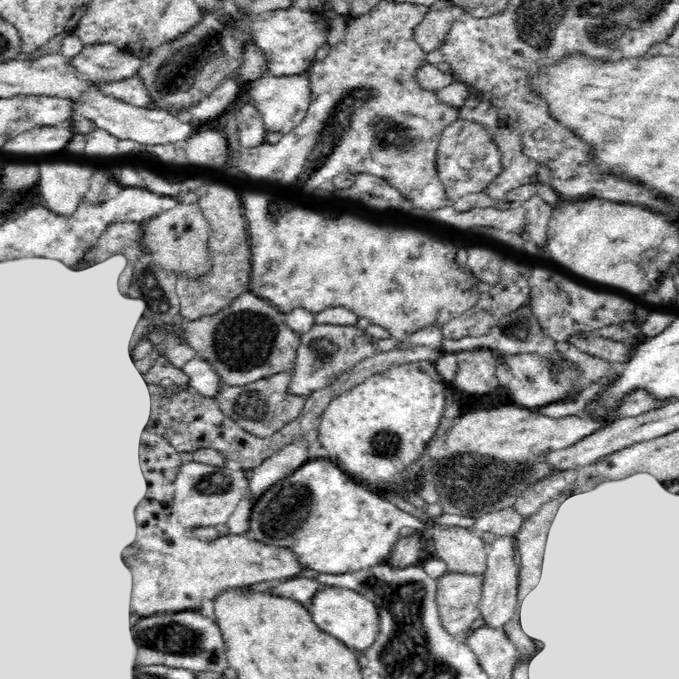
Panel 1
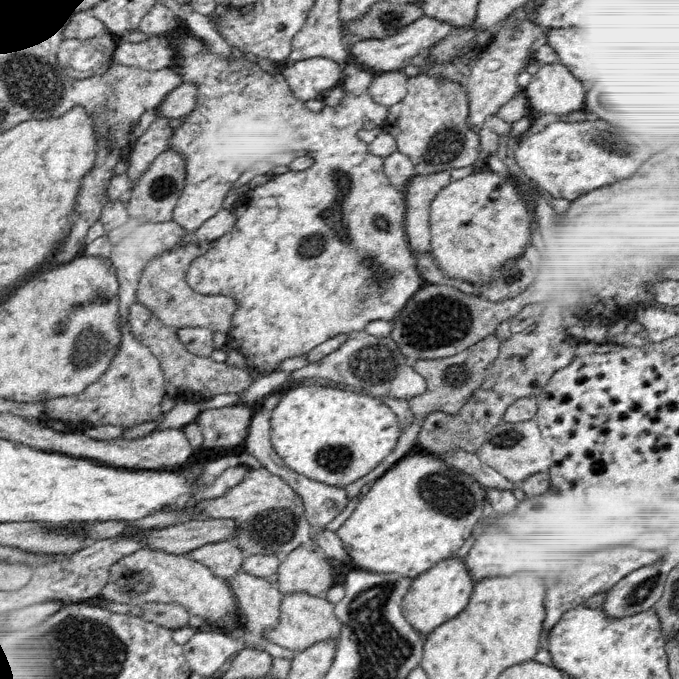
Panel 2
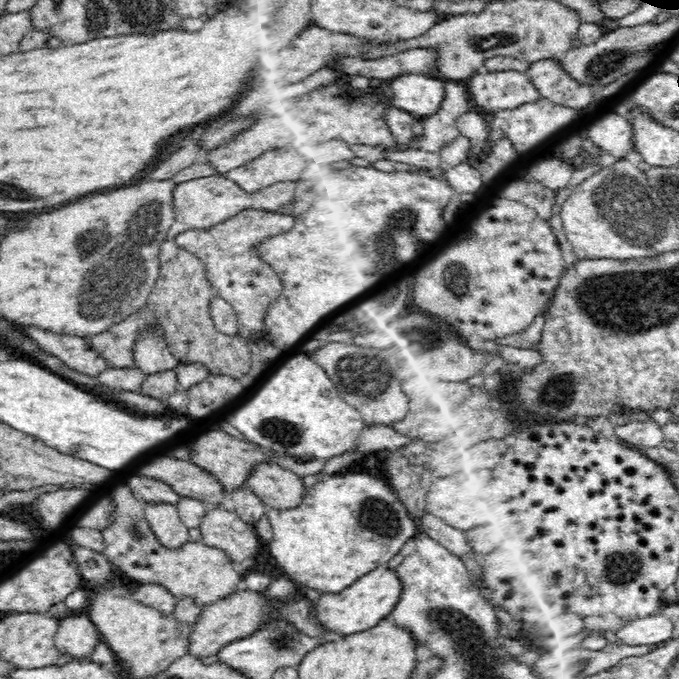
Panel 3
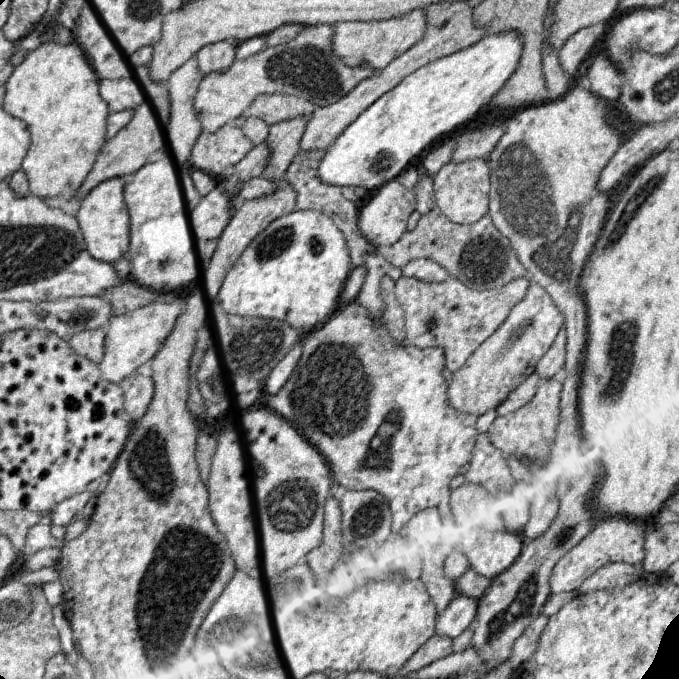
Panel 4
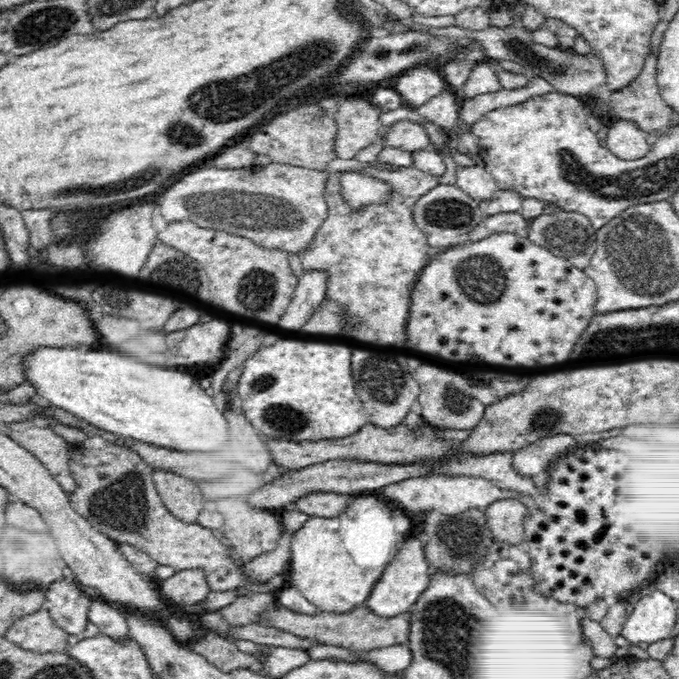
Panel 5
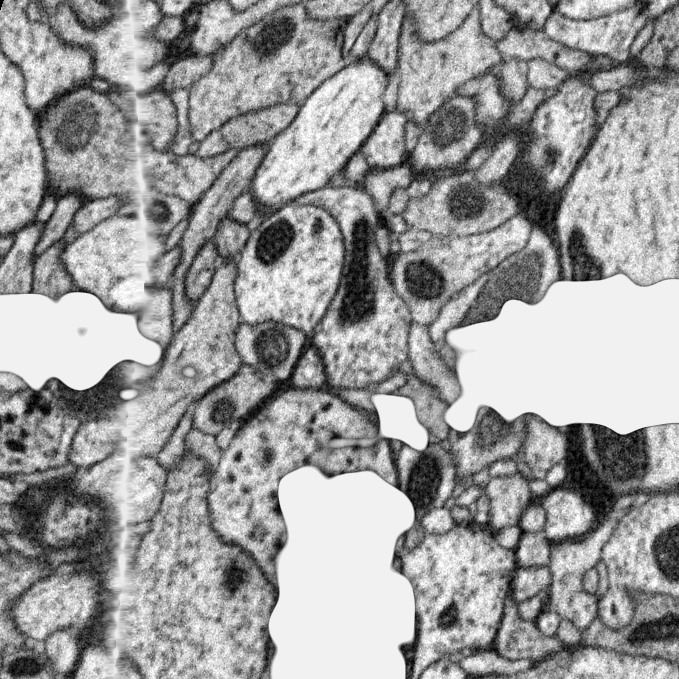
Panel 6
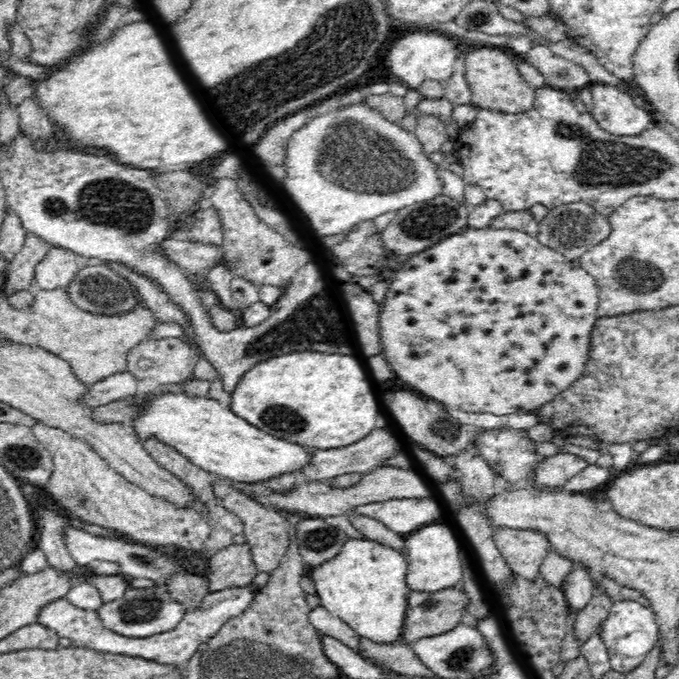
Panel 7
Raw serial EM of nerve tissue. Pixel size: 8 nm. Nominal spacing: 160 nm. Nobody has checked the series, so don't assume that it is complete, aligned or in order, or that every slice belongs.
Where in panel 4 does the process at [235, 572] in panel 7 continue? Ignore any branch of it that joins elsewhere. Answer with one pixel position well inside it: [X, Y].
[218, 56]

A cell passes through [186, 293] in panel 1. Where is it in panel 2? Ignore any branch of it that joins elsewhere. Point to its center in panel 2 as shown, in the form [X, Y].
[419, 193]

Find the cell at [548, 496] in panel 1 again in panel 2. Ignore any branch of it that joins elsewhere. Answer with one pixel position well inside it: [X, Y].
[224, 557]

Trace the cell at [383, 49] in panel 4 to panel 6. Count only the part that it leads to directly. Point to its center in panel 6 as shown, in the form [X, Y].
[343, 3]

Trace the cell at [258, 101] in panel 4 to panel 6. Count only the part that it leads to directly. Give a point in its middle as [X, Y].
[264, 125]

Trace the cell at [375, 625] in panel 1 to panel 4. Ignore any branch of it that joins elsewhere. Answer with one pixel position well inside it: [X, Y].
[102, 218]

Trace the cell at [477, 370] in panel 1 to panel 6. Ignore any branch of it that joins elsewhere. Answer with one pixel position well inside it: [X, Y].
[379, 182]

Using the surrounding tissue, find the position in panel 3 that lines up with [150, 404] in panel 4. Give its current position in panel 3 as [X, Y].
[499, 440]

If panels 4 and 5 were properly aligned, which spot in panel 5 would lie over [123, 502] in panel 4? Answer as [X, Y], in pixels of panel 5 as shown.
[605, 400]

